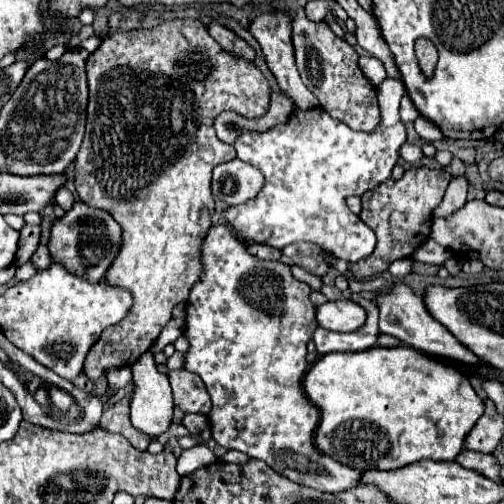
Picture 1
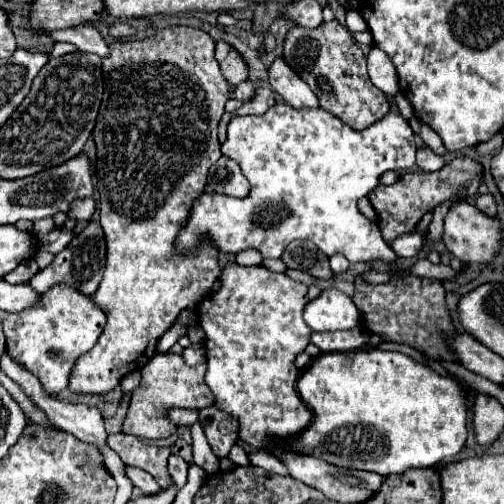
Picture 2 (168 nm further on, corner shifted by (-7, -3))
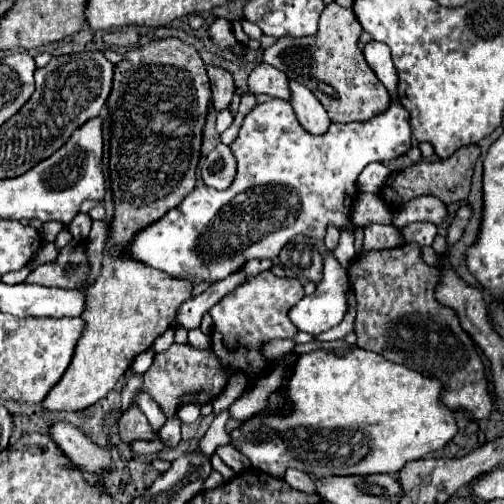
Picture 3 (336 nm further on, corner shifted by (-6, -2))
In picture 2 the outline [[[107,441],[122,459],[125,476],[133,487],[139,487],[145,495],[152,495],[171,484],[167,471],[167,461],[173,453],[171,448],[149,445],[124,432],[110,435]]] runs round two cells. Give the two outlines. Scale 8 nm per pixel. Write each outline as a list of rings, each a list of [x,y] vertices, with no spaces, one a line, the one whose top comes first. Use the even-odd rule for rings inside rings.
[[[114,433],[107,437],[109,446],[122,459],[124,466],[136,466],[150,473],[160,488],[171,484],[167,461],[172,449],[149,445],[141,438],[126,433]]]
[[[125,466],[125,476],[132,483],[133,487],[139,487],[145,495],[152,495],[161,491],[160,485],[154,477],[136,466]]]

